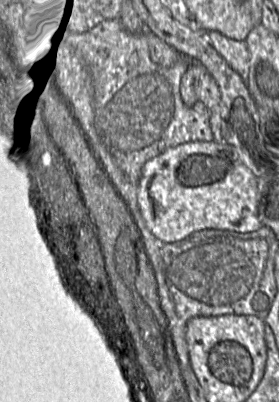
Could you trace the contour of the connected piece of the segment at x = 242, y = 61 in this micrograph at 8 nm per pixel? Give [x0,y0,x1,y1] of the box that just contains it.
[209,31,249,84]

